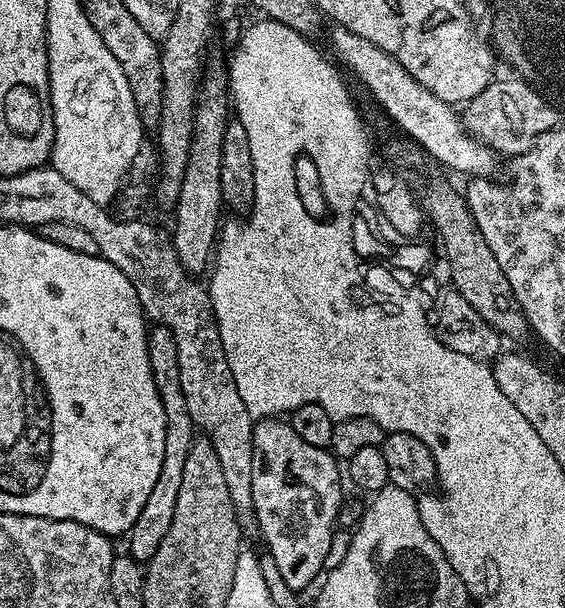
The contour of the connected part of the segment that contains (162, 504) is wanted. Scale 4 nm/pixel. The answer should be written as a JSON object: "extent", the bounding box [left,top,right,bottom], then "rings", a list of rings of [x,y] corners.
{"extent":[128,325,196,561],"rings":[[[157,325],[149,328],[148,365],[152,365],[152,381],[156,381],[156,393],[160,393],[160,401],[164,405],[164,462],[160,464],[160,477],[156,477],[156,486],[148,493],[148,501],[144,501],[144,509],[140,509],[140,517],[131,525],[128,532],[130,547],[128,553],[139,561],[149,561],[160,549],[160,541],[164,541],[164,533],[172,525],[172,513],[176,513],[176,497],[180,494],[180,480],[184,478],[184,461],[188,457],[188,449],[194,444],[196,428],[188,413],[188,405],[184,402],[184,393],[180,389],[180,360],[176,357],[176,337],[167,327]]]}

